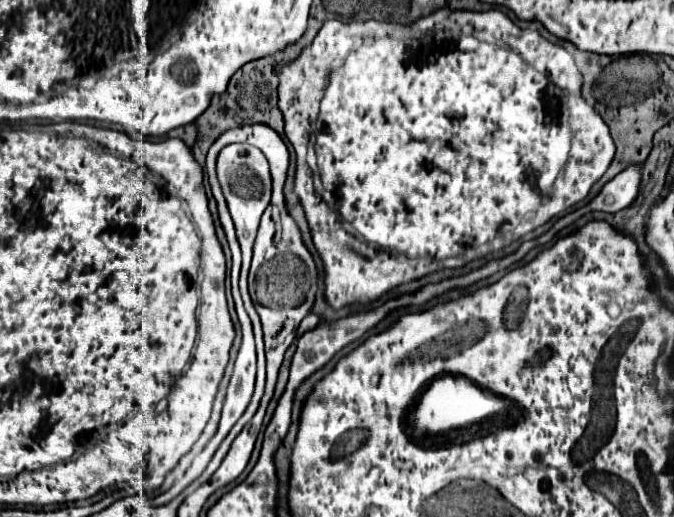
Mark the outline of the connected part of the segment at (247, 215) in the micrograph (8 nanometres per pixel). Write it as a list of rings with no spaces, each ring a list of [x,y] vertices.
[[[233,143],[219,153],[217,175],[219,175],[219,183],[223,187],[223,193],[225,193],[225,199],[227,199],[235,229],[237,229],[237,239],[243,251],[243,263],[247,265],[251,261],[253,243],[259,229],[259,219],[271,201],[269,163],[257,147],[251,147],[247,143]]]

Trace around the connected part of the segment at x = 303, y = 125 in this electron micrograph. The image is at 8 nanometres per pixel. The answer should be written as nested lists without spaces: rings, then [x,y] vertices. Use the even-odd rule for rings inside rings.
[[[443,7],[433,12],[433,15],[418,18],[409,27],[395,25],[395,23],[393,25],[381,23],[381,29],[377,29],[377,33],[369,33],[369,37],[367,37],[367,23],[379,25],[381,21],[345,23],[337,18],[325,21],[317,37],[313,39],[313,43],[303,51],[303,55],[299,55],[295,61],[285,65],[281,75],[279,75],[279,109],[283,111],[283,117],[285,117],[285,135],[297,153],[294,192],[301,197],[301,203],[307,211],[307,221],[311,227],[313,243],[315,243],[315,247],[317,247],[317,251],[325,263],[325,285],[327,285],[325,287],[325,299],[331,303],[333,309],[341,309],[341,307],[355,303],[355,301],[357,303],[369,303],[369,301],[377,299],[379,295],[387,293],[389,289],[393,289],[401,283],[409,283],[413,279],[419,279],[419,277],[423,277],[435,269],[461,267],[457,263],[465,263],[465,259],[471,261],[475,257],[483,257],[494,250],[502,249],[501,247],[505,247],[505,245],[510,245],[514,242],[513,231],[521,223],[525,229],[535,229],[535,227],[547,223],[551,217],[567,211],[569,207],[573,207],[575,203],[585,199],[591,185],[607,171],[607,167],[609,167],[609,163],[611,163],[616,152],[615,143],[609,135],[609,127],[605,125],[602,117],[597,115],[594,107],[583,101],[579,71],[573,63],[573,57],[563,47],[553,45],[547,39],[543,39],[537,31],[519,28],[514,22],[509,21],[509,17],[505,17],[500,10],[461,11],[461,13],[457,13],[448,7]],[[569,114],[570,125],[577,134],[577,141],[573,141],[573,133],[569,127]],[[313,121],[319,121],[319,125],[323,129],[319,131],[317,141],[315,141],[317,161],[308,162],[307,149],[309,149],[309,137],[313,133],[313,129],[311,129]],[[315,172],[319,175],[321,173],[323,187],[331,189],[337,195],[339,215],[335,211],[331,211],[327,207],[327,203],[319,197],[319,193],[313,189]],[[339,217],[345,223],[349,223],[361,237],[345,235],[345,229],[339,229]]]

